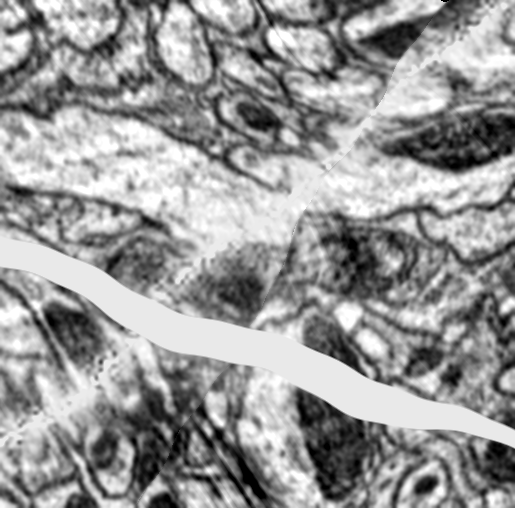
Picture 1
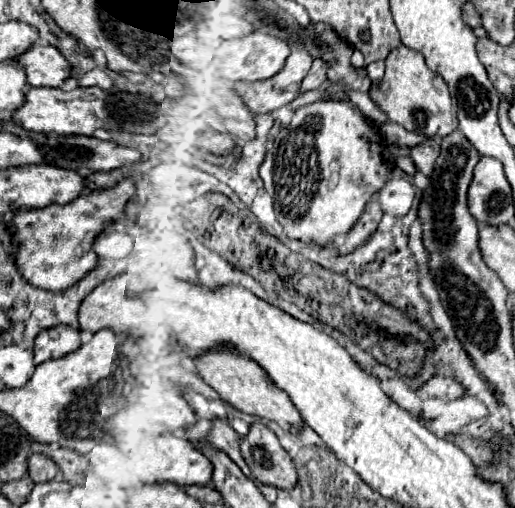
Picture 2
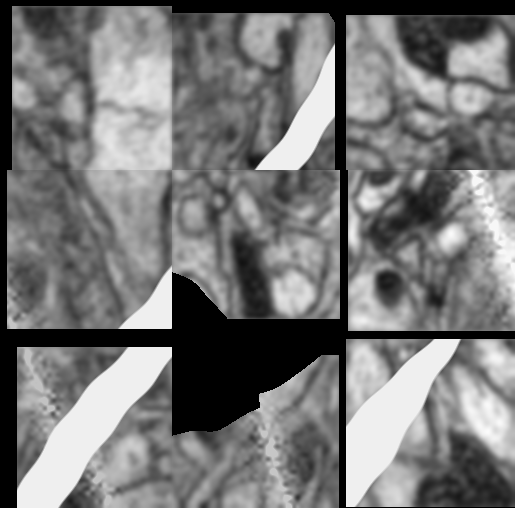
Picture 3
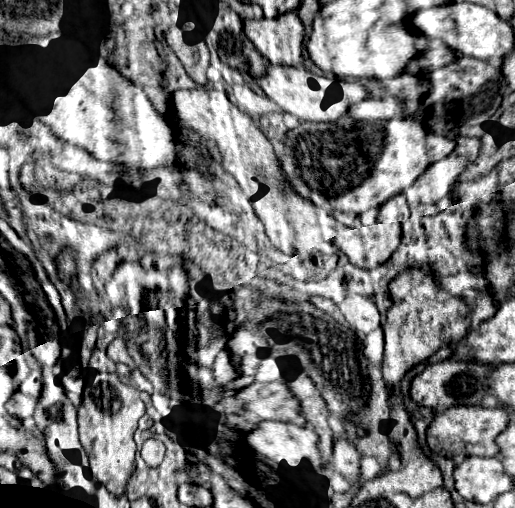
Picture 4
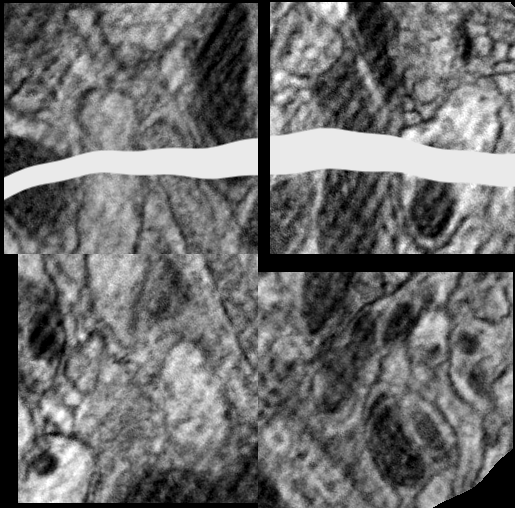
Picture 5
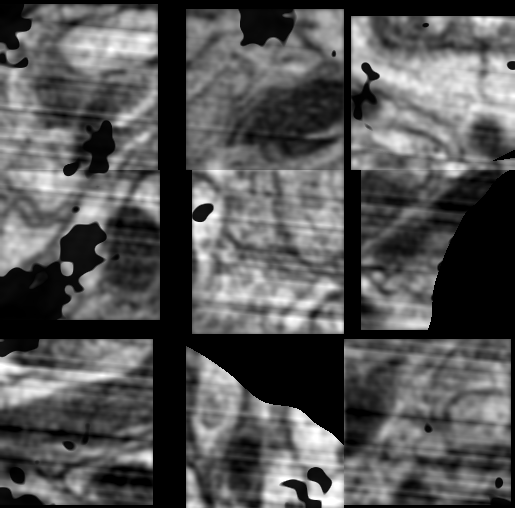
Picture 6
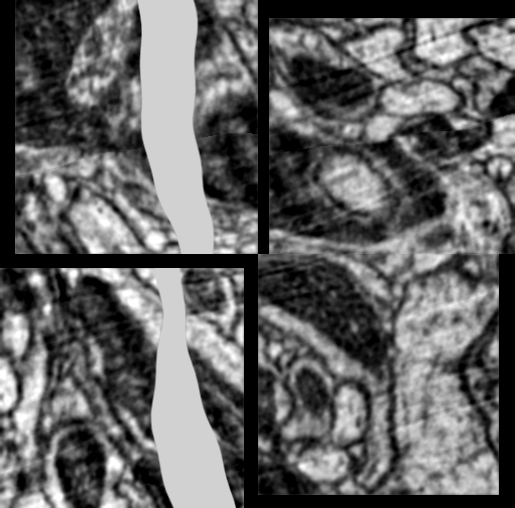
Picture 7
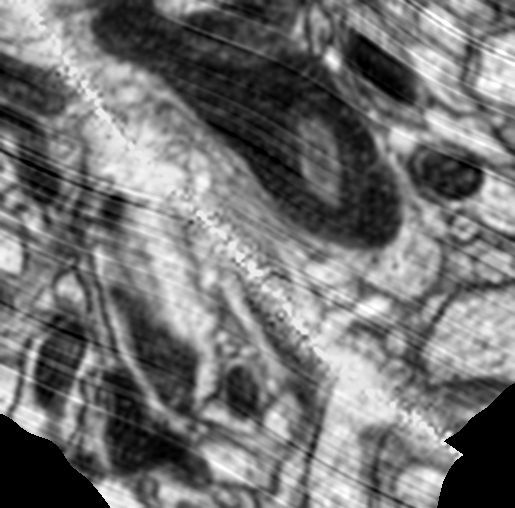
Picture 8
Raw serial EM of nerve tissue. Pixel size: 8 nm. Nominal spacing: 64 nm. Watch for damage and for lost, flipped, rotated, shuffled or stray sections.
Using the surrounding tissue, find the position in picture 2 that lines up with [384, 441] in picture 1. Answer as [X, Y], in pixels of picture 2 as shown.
[266, 127]

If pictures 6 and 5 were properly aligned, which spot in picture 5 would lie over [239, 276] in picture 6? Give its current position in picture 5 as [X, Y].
[46, 102]

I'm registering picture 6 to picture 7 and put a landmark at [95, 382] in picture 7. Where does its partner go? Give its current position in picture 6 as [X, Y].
[79, 452]

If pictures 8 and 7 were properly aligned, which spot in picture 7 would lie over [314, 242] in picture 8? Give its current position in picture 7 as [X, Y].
[383, 250]

